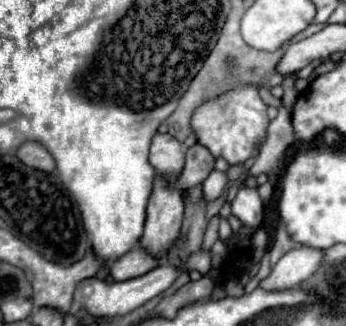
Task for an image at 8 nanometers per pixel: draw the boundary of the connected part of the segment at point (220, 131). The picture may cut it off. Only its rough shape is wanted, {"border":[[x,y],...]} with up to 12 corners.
{"border":[[255,86],[199,106],[199,144],[243,164],[267,136]]}

